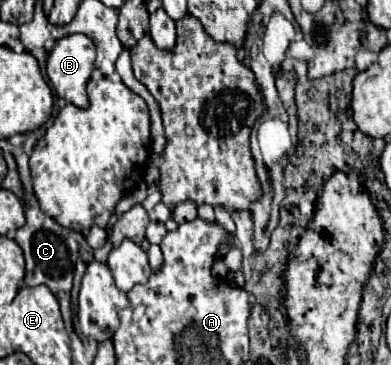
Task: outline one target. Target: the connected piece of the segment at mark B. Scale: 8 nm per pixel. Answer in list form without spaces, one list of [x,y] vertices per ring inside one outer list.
[[[71,34],[55,42],[47,56],[47,76],[57,94],[67,102],[85,108],[87,80],[93,70],[95,46],[85,34]]]

